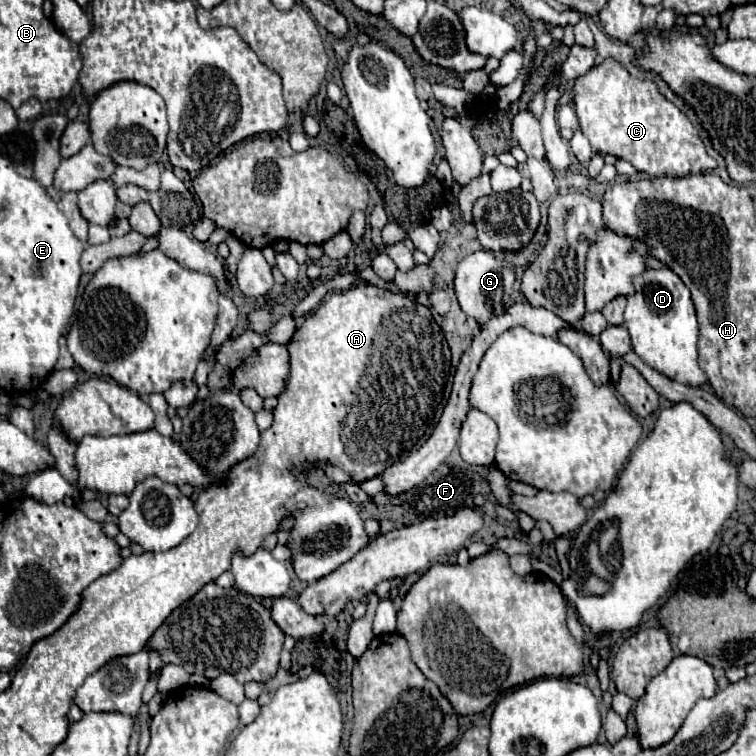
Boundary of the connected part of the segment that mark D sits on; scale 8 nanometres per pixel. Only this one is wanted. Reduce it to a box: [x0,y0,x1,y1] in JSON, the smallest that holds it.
[624,271,708,387]

